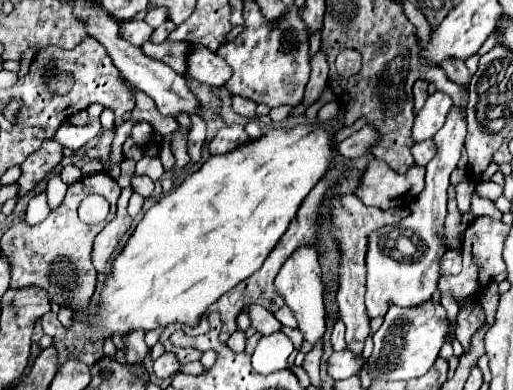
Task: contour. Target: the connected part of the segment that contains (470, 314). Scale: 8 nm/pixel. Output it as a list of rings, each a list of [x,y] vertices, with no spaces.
[[[474,301],[474,307],[472,309],[462,309],[460,307],[458,327],[456,327],[456,339],[460,341],[464,352],[468,351],[470,337],[482,325],[482,321],[484,321],[484,311],[482,311],[482,307],[480,307],[478,301]]]

